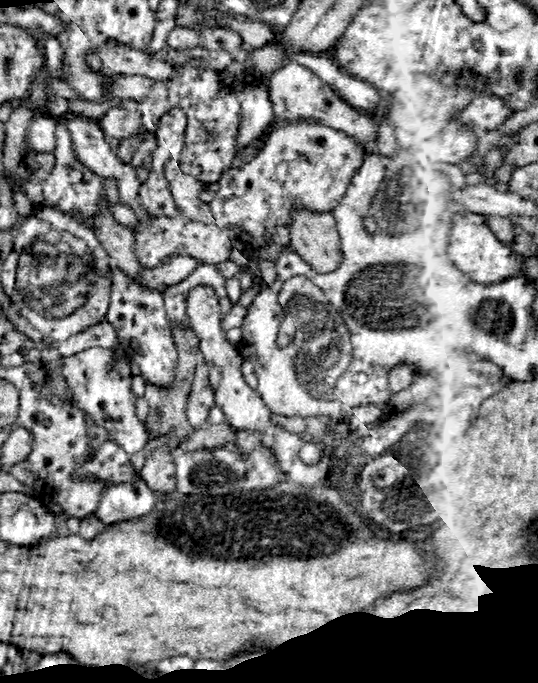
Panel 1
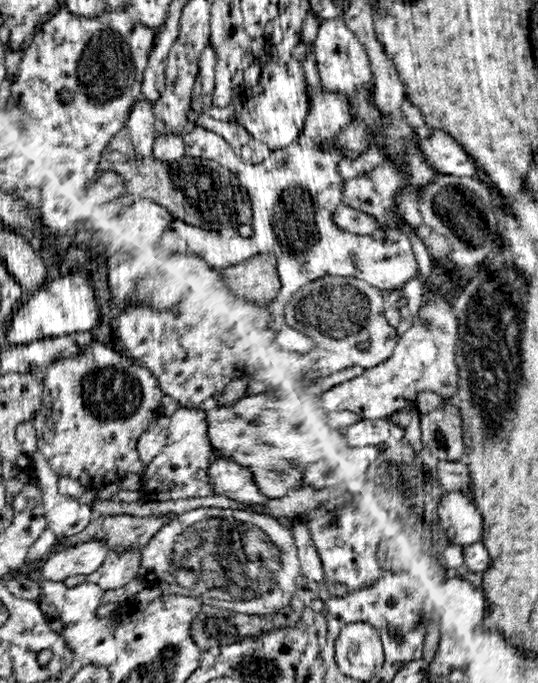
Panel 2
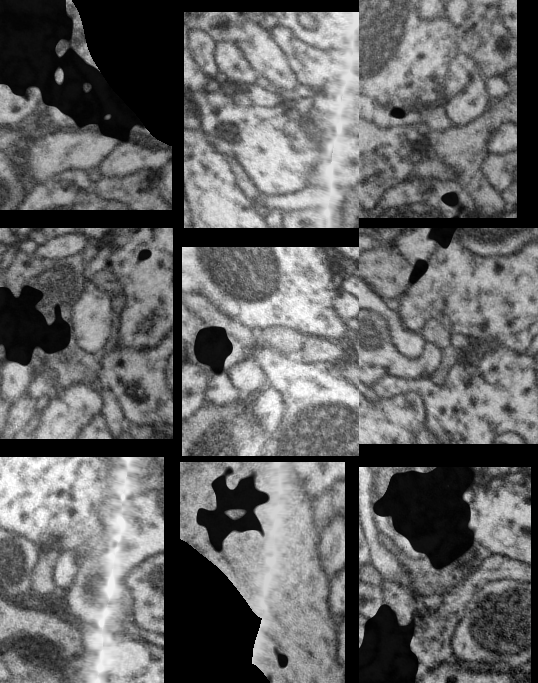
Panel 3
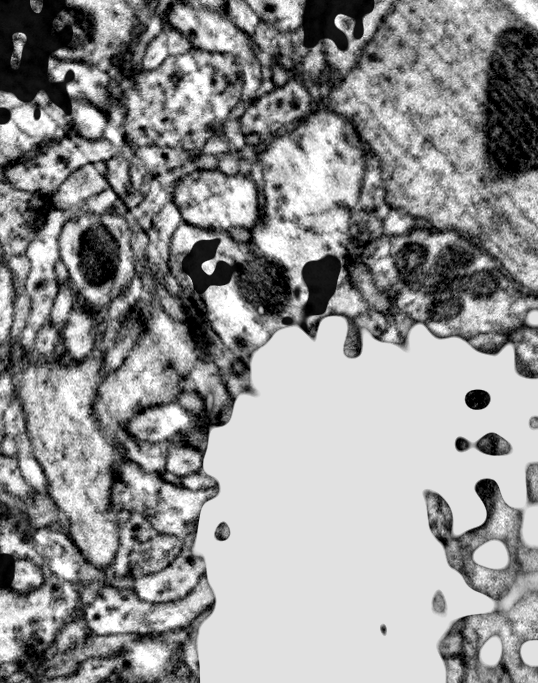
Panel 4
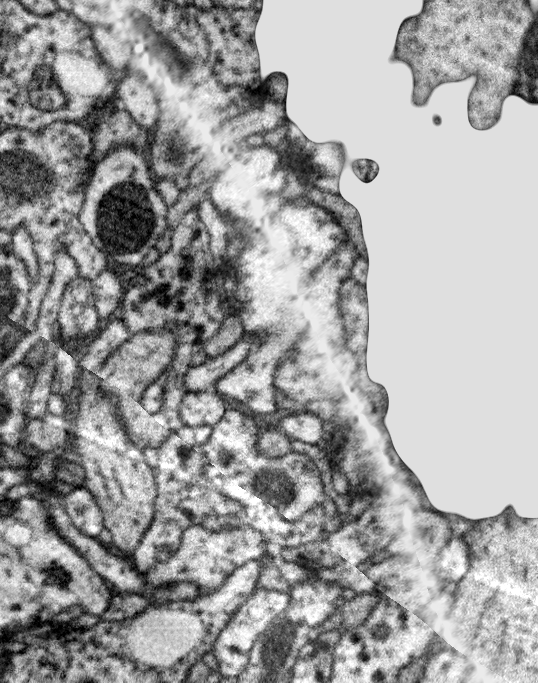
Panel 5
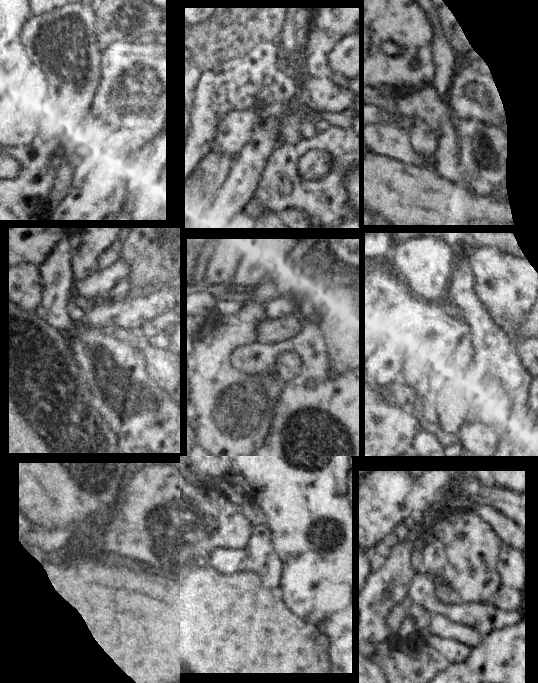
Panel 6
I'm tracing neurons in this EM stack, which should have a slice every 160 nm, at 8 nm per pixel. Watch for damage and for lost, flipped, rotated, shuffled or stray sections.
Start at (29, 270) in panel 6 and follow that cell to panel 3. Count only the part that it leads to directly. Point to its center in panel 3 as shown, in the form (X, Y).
(16, 375)

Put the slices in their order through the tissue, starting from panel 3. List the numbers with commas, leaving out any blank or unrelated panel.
3, 2, 1, 6, 4, 5

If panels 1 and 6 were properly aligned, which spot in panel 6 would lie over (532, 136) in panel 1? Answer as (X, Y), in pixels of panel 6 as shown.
(497, 506)

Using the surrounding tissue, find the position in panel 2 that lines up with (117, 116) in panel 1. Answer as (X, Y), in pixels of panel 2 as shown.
(65, 517)

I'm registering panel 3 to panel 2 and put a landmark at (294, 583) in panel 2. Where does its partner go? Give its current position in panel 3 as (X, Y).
(381, 543)

